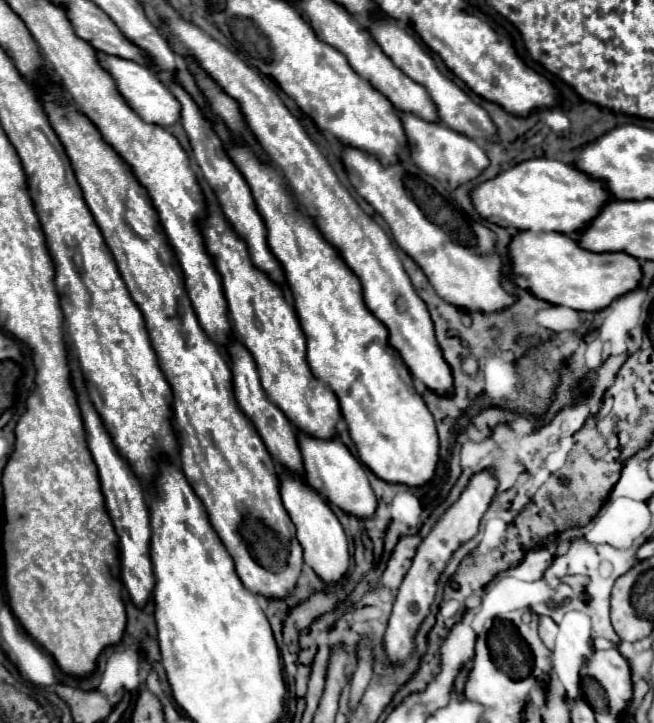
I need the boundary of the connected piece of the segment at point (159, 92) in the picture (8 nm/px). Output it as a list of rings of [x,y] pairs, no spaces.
[[[99,52],[99,62],[101,66],[113,76],[121,96],[127,100],[127,104],[145,120],[157,126],[173,126],[175,122],[179,122],[181,118],[181,104],[179,100],[173,96],[173,92],[169,90],[169,86],[165,82],[159,80],[157,72],[153,72],[147,66],[141,66],[137,62],[125,60],[125,58],[117,58],[117,56],[109,56],[109,54],[101,54]]]

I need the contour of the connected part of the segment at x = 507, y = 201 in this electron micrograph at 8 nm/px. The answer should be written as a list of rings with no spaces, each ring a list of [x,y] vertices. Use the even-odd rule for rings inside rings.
[[[533,158],[515,164],[513,168],[499,172],[495,178],[477,184],[469,196],[475,212],[497,226],[561,232],[567,236],[577,234],[577,230],[597,214],[597,206],[609,200],[609,192],[601,182],[593,182],[593,178],[581,174],[569,164],[547,158]]]

